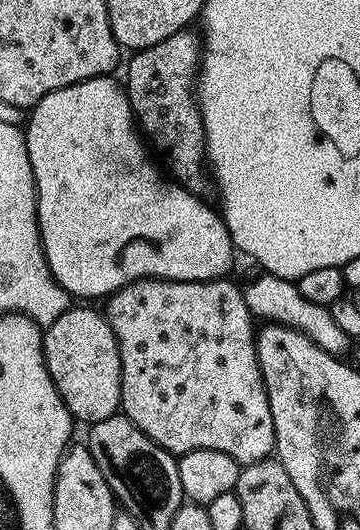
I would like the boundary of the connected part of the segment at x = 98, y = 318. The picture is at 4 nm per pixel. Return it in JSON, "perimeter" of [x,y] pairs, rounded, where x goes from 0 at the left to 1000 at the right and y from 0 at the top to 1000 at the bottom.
{"perimeter":[[[203,575],[119,625],[125,687],[153,734],[206,792],[256,802],[328,781],[336,764],[336,675],[319,628],[278,585]]]}

